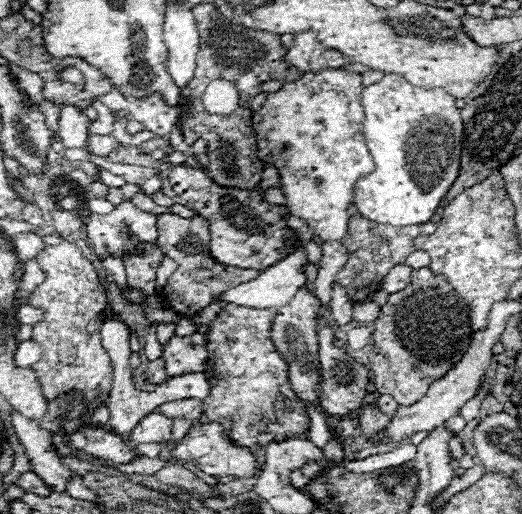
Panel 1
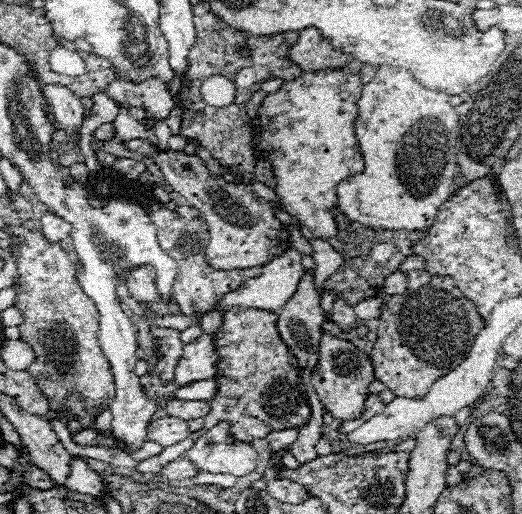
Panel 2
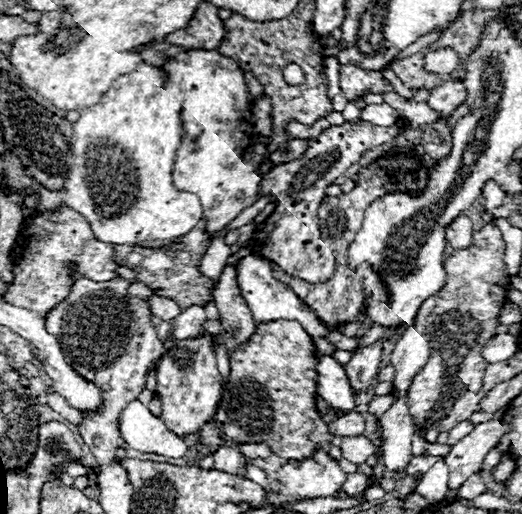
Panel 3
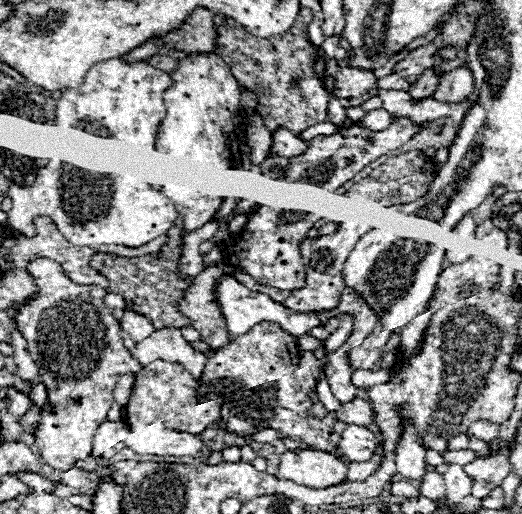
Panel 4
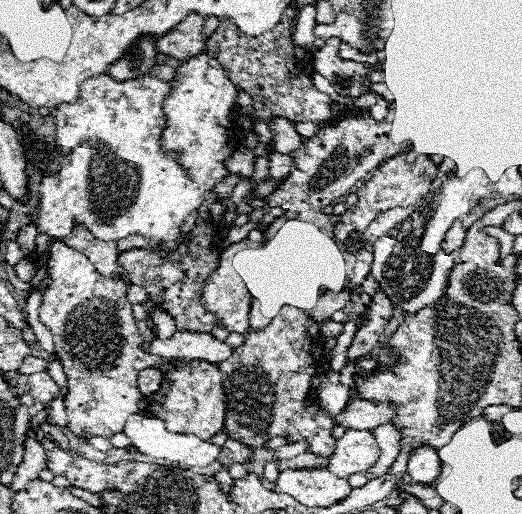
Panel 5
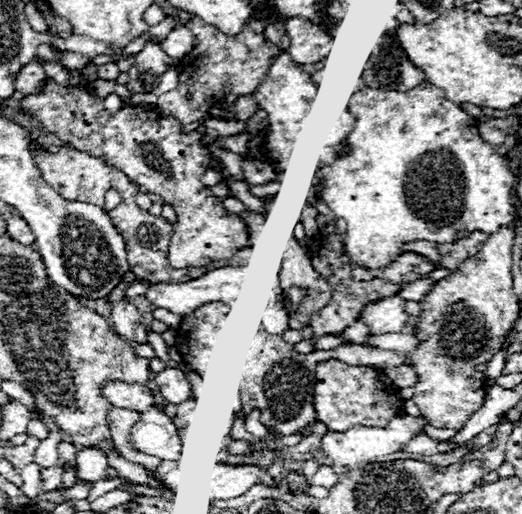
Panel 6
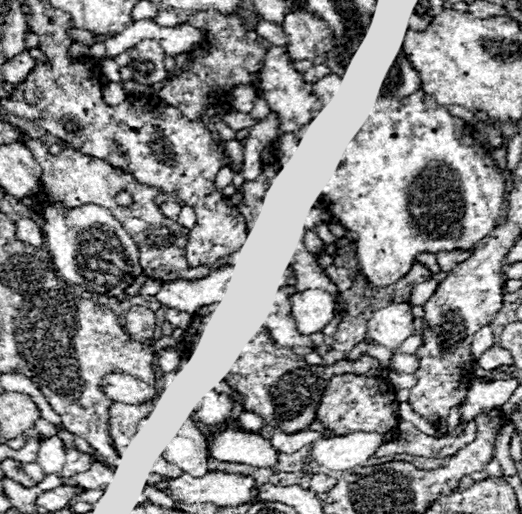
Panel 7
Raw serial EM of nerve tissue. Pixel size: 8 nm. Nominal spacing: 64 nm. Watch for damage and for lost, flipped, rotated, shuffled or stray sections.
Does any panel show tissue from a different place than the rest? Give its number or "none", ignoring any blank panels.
none

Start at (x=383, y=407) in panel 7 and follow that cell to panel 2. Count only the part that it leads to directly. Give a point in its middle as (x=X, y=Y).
(x=341, y=378)

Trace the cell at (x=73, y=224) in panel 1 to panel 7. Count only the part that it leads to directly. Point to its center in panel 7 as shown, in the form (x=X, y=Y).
(x=25, y=230)

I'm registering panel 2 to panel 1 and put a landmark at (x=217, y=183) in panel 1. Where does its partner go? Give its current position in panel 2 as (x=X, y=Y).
(x=213, y=177)

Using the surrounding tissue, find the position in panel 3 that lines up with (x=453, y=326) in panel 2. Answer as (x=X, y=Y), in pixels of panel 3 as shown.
(x=78, y=330)

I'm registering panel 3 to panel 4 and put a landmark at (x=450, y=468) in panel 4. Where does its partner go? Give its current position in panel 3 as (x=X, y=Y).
(x=435, y=460)

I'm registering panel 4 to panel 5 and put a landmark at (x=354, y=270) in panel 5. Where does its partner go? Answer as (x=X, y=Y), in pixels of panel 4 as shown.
(x=330, y=288)

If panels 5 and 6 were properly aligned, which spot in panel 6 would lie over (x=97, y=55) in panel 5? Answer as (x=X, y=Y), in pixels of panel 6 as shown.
(x=428, y=60)

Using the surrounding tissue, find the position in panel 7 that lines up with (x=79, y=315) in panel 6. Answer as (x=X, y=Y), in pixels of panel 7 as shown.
(x=91, y=314)

